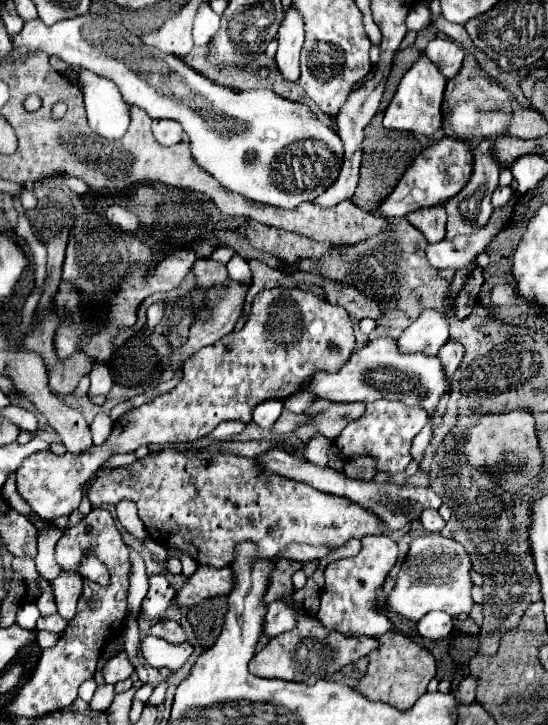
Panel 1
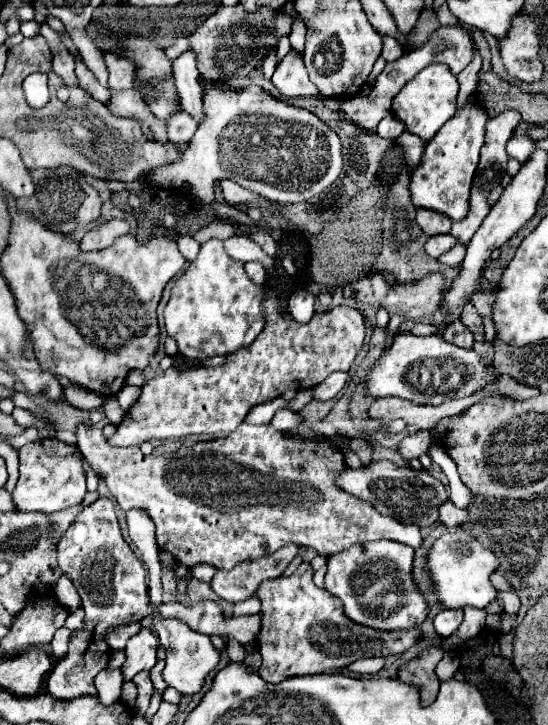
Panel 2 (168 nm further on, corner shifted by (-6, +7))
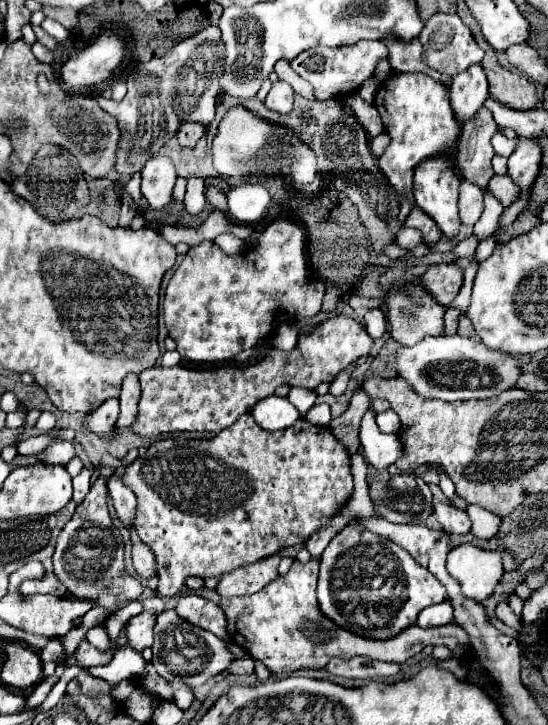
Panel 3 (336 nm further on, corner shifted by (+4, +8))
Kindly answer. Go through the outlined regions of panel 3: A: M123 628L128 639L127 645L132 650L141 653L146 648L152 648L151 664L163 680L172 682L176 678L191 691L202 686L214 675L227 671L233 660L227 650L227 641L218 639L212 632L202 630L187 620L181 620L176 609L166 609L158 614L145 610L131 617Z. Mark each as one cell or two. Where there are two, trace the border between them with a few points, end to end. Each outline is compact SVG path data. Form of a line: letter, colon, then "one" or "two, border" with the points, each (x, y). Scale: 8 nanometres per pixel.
A: two, border (157, 614), (152, 629), (151, 647)

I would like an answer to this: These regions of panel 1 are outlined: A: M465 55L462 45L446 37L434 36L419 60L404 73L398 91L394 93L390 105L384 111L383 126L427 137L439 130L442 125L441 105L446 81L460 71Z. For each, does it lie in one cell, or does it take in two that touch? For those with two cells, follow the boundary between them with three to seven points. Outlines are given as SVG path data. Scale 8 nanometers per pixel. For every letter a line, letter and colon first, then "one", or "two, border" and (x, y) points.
A: two, border (422, 54), (429, 58), (446, 79)

